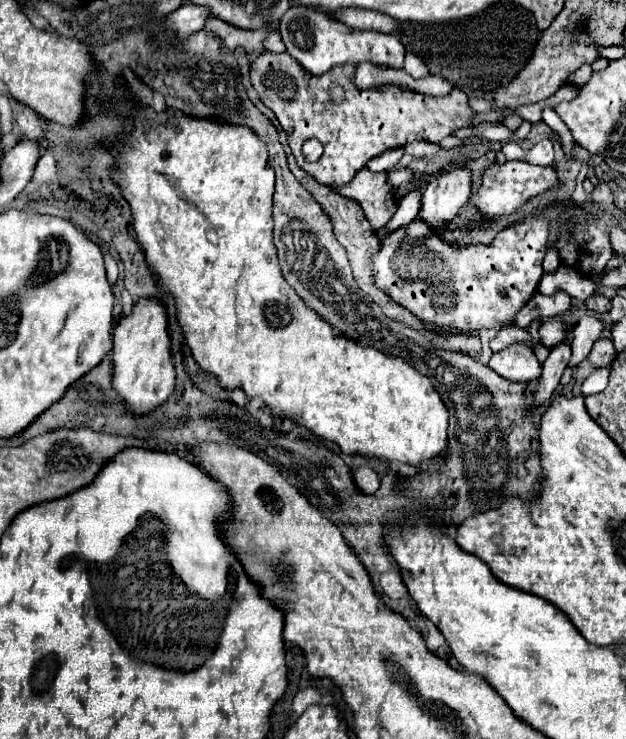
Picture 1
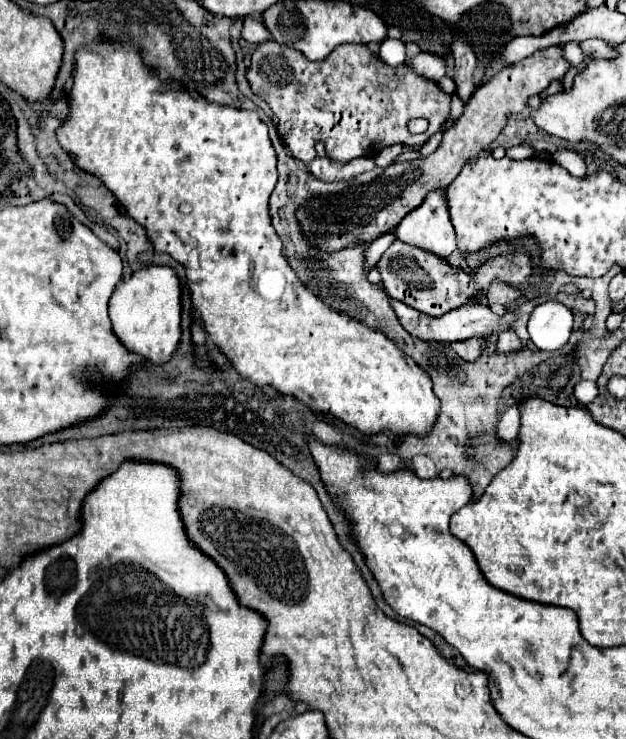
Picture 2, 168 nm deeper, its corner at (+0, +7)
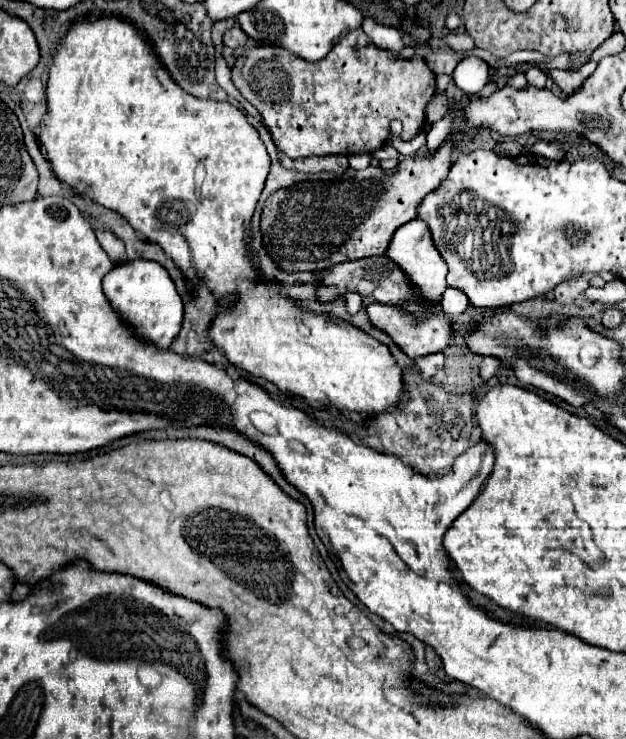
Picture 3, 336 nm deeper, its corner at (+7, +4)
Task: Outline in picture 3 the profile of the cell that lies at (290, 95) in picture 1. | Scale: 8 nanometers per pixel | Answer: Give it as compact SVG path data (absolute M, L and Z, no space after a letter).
M348 32L340 42L328 52L320 64L308 64L292 54L278 54L270 60L256 58L256 54L240 56L232 66L232 82L240 94L260 112L274 144L288 158L306 156L328 156L328 154L372 154L388 142L390 122L402 120L402 140L412 140L422 132L426 122L426 106L436 94L436 76L426 66L426 58L432 54L430 47L416 48L412 58L398 58L396 54L382 50L370 42L370 38L360 32Z

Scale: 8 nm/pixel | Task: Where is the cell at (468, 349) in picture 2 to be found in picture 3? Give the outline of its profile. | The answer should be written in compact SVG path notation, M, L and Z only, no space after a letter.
M438 352L438 354L428 354L424 358L418 358L414 360L414 364L418 364L418 368L422 370L422 376L424 378L434 378L434 376L440 376L442 372L442 366L444 366L444 354Z

